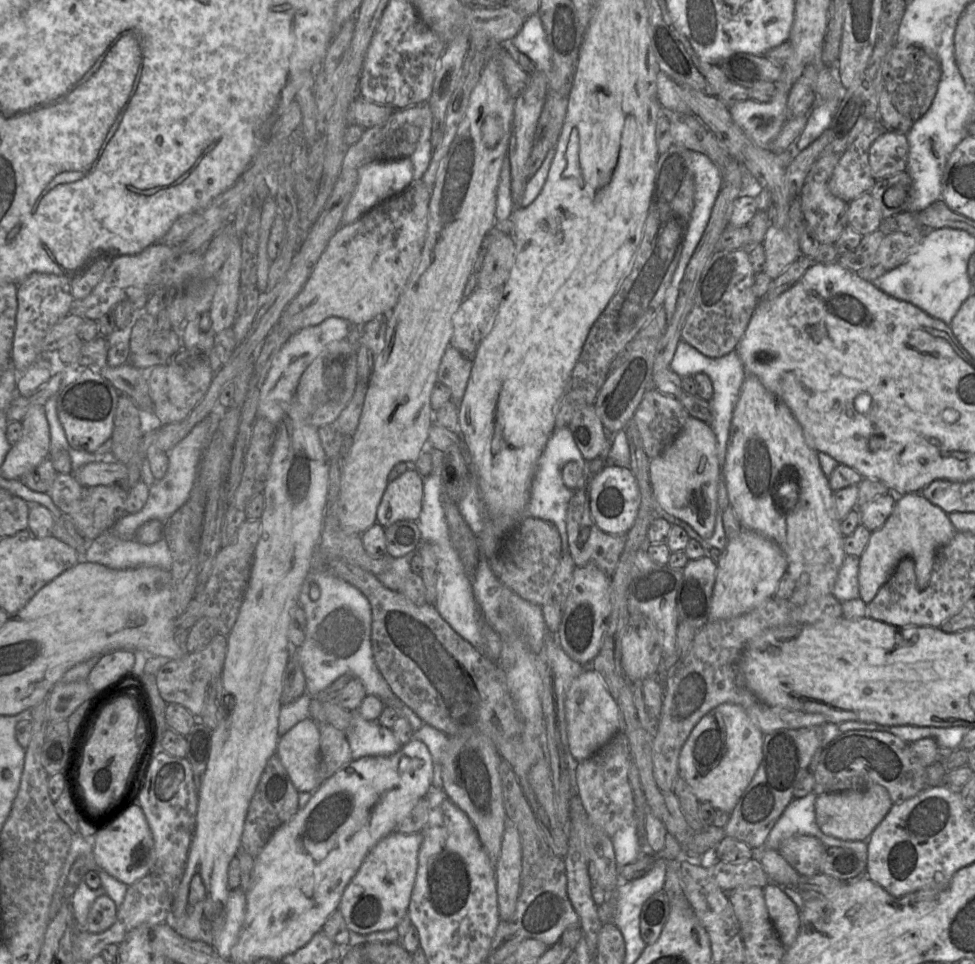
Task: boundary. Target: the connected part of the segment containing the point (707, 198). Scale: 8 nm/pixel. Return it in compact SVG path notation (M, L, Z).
M691 151L690 162L691 162L692 170L694 173L694 184L695 184L694 207L691 214L691 220L689 223L689 227L688 227L686 238L685 238L684 246L681 252L681 256L680 256L677 268L671 279L671 282L666 290L665 298L662 305L666 313L667 323L675 312L676 303L677 303L678 294L679 294L679 287L683 279L685 270L707 227L714 203L721 189L721 186L723 184L720 170L706 155L703 155L695 151Z

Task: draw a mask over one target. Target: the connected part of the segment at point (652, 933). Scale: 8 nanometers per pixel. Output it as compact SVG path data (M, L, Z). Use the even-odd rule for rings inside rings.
M664 890L653 894L644 902L640 914L640 931L647 945L658 940L669 914L670 902Z

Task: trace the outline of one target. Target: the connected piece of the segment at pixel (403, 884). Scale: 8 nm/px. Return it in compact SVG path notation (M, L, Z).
M393 831L372 847L346 886L338 906L350 931L369 934L390 930L396 928L402 917L408 914L422 842L422 833Z

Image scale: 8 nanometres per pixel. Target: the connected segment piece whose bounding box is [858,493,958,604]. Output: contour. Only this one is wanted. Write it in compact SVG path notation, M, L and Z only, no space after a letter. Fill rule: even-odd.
M907 493L896 497L891 515L879 529L871 532L868 545L859 561L859 596L870 603L879 589L888 581L903 558L911 558L915 564L917 585L925 589L931 579L938 550L947 545L958 532L942 509L929 502L921 493Z

